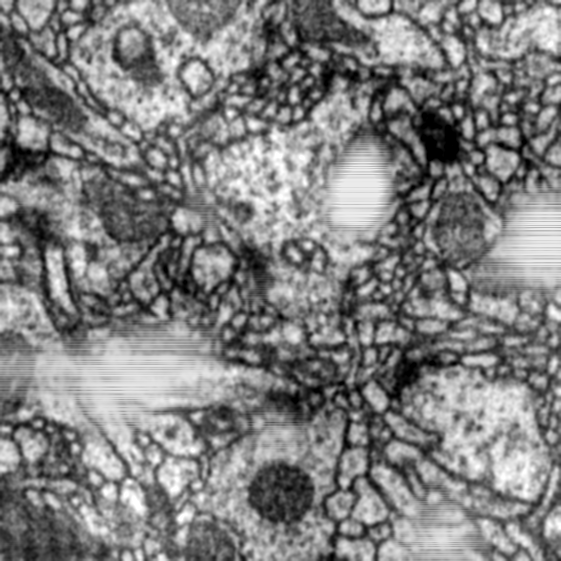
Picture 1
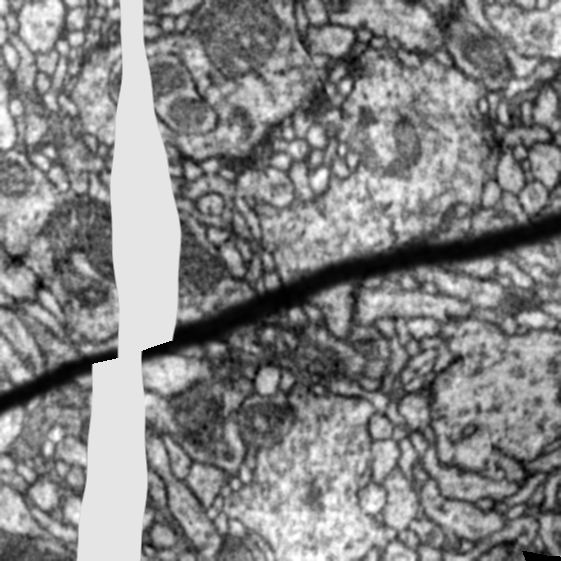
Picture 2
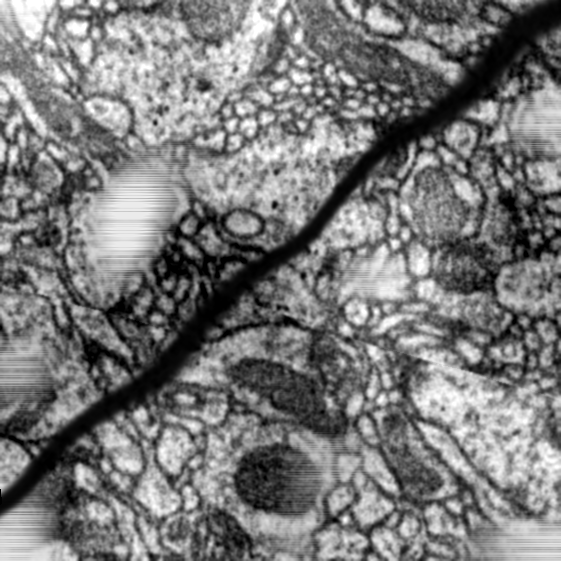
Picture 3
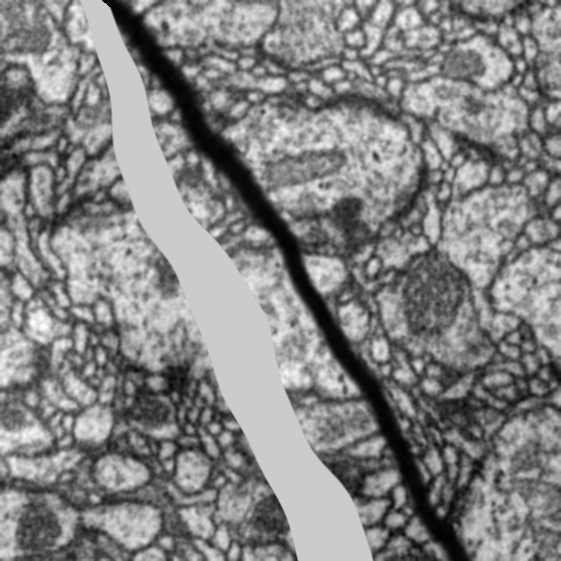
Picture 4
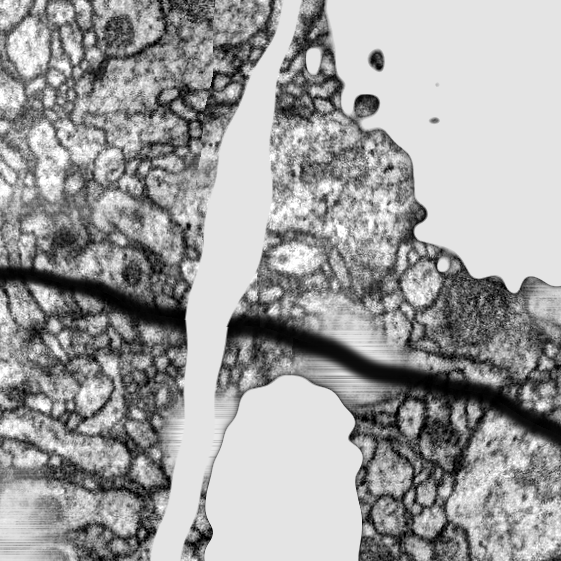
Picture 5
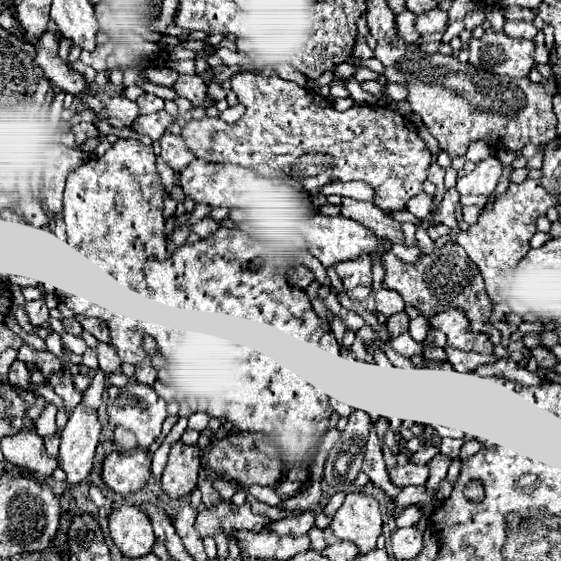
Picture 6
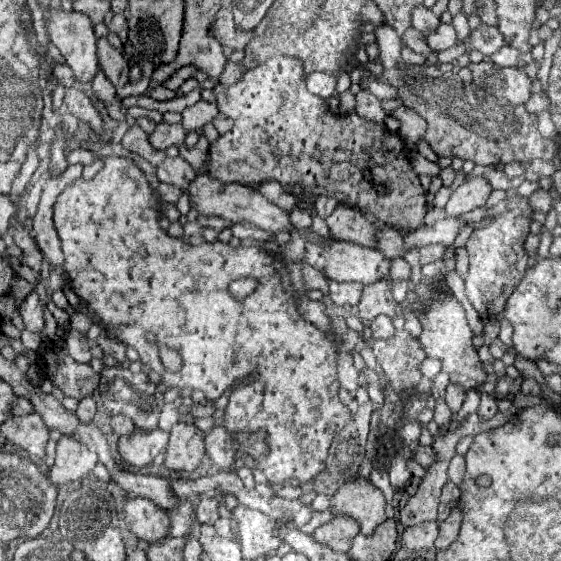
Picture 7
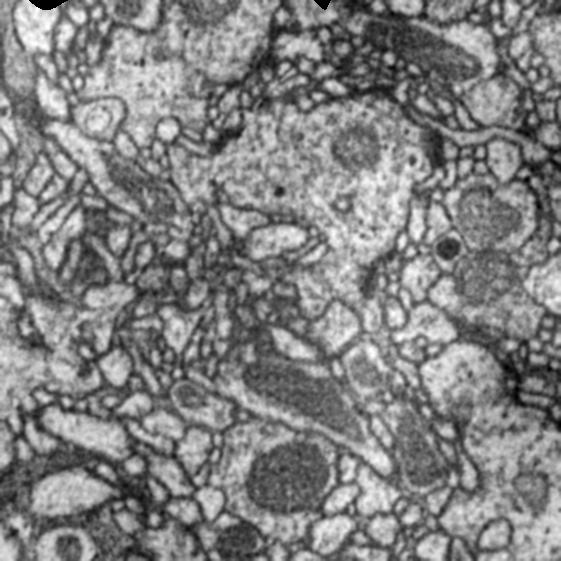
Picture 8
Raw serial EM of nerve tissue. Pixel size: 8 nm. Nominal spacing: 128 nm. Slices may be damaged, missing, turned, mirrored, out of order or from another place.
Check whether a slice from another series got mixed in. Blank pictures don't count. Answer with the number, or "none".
none

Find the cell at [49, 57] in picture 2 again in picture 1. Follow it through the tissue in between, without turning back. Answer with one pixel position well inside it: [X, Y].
[44, 41]

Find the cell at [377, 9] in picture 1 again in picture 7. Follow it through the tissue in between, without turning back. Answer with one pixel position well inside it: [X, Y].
[444, 38]

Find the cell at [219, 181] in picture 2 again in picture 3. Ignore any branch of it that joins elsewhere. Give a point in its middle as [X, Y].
[214, 140]

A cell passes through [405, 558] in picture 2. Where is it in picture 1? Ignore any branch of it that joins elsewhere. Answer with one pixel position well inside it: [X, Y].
[362, 553]

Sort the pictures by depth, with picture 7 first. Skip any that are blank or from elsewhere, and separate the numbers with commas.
7, 6, 4, 5, 8, 3, 1, 2

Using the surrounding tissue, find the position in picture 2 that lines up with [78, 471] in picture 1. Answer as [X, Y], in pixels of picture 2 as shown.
[49, 466]

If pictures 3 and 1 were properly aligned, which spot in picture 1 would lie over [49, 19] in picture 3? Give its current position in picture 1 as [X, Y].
[55, 13]

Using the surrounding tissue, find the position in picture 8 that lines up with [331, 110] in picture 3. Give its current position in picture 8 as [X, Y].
[342, 82]

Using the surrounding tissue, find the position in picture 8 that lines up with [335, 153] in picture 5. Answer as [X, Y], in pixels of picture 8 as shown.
[334, 141]

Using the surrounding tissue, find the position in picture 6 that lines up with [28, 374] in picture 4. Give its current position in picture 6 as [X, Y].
[19, 367]

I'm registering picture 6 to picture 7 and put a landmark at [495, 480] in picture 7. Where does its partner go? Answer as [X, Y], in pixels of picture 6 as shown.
[490, 495]

